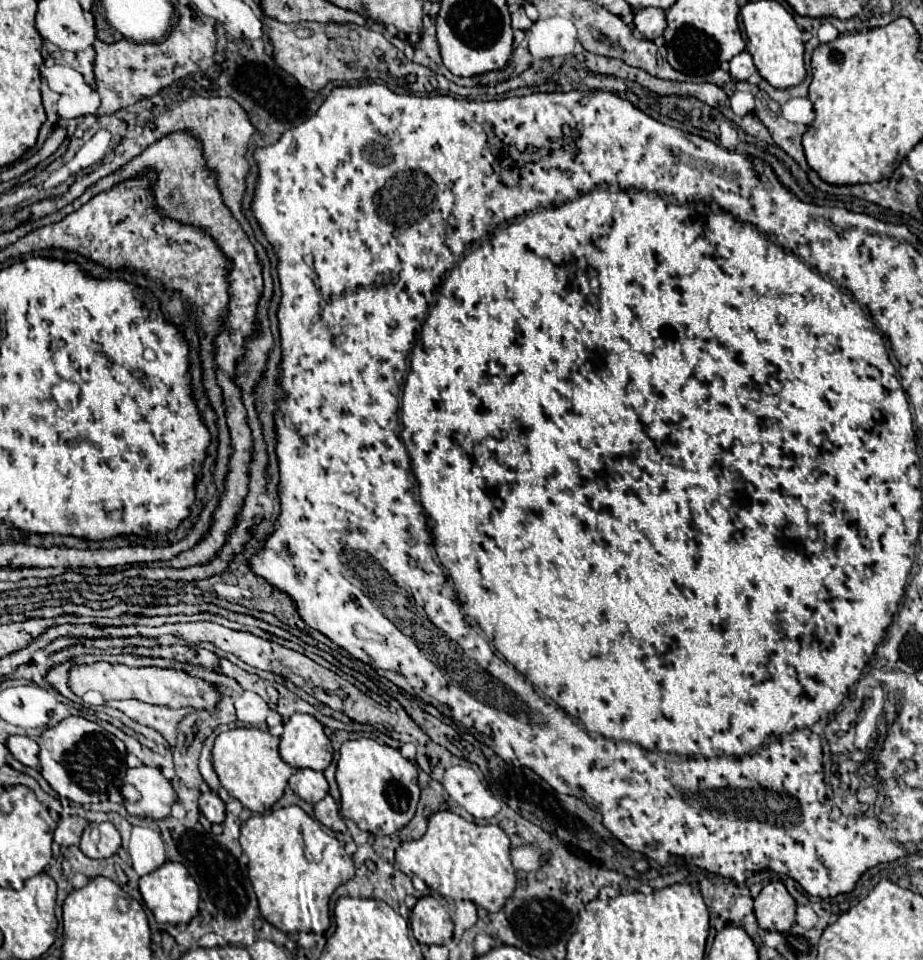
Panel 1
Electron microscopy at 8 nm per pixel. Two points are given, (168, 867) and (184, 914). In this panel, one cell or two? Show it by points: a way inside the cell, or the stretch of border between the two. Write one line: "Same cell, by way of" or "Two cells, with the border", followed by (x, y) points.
Same cell, by way of (186, 907)

